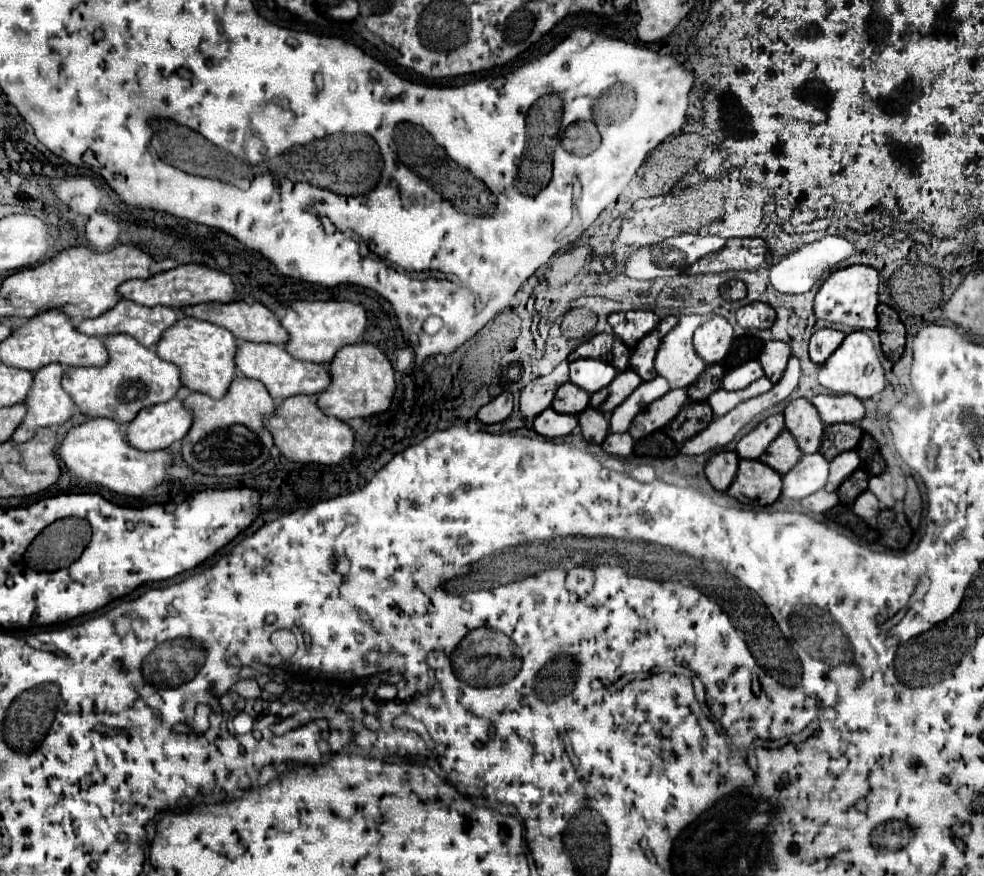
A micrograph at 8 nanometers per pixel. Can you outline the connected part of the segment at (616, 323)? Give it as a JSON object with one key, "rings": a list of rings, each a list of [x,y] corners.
{"rings":[[[630,310],[630,312],[614,312],[608,316],[608,324],[612,326],[614,334],[632,348],[642,336],[656,328],[658,316],[648,310]]]}

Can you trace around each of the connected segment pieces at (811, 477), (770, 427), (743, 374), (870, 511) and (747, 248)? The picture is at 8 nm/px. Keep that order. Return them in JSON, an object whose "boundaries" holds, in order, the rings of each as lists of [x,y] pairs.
{"boundaries":[[[[804,454],[800,462],[782,476],[782,496],[802,500],[824,488],[828,466],[830,464],[822,454]]],[[[772,414],[766,420],[762,420],[754,430],[744,434],[738,444],[736,452],[744,460],[758,460],[768,444],[784,430],[784,416],[782,414]]],[[[750,360],[750,362],[744,362],[738,368],[726,372],[726,376],[722,378],[722,388],[724,390],[742,390],[762,376],[764,376],[764,372],[762,372],[760,362]]],[[[862,492],[858,498],[856,498],[856,502],[854,502],[854,514],[858,514],[860,518],[864,518],[864,520],[868,520],[868,518],[872,518],[872,516],[876,516],[878,514],[878,498],[872,494],[872,492]]],[[[730,238],[722,250],[708,254],[690,268],[686,274],[708,274],[708,272],[726,272],[726,270],[756,270],[764,264],[768,248],[762,238]]]]}

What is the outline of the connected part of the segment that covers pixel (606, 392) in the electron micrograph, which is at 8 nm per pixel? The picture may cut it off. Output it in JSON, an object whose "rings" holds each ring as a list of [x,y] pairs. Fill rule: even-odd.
{"rings":[[[632,370],[618,372],[618,376],[606,388],[598,390],[596,394],[592,394],[590,406],[608,416],[616,406],[620,406],[640,386],[640,382],[642,380]]]}

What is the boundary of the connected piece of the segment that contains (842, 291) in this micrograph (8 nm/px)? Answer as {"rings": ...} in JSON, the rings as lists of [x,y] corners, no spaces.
{"rings":[[[848,266],[848,268],[834,270],[816,292],[814,314],[820,320],[844,324],[854,330],[874,330],[878,324],[876,318],[878,286],[880,286],[880,276],[870,266]]]}

